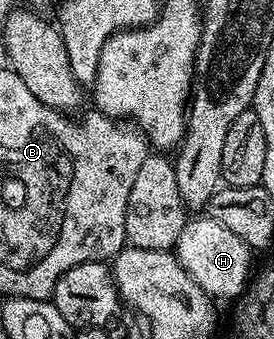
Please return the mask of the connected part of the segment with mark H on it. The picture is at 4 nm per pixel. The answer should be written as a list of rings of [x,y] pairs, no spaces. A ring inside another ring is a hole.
[[[206,217],[192,218],[183,226],[181,237],[175,242],[173,254],[179,259],[181,266],[191,274],[193,281],[197,281],[197,285],[201,285],[204,293],[215,301],[238,300],[247,290],[253,275],[252,248],[248,247],[245,241],[241,241],[237,233]]]

